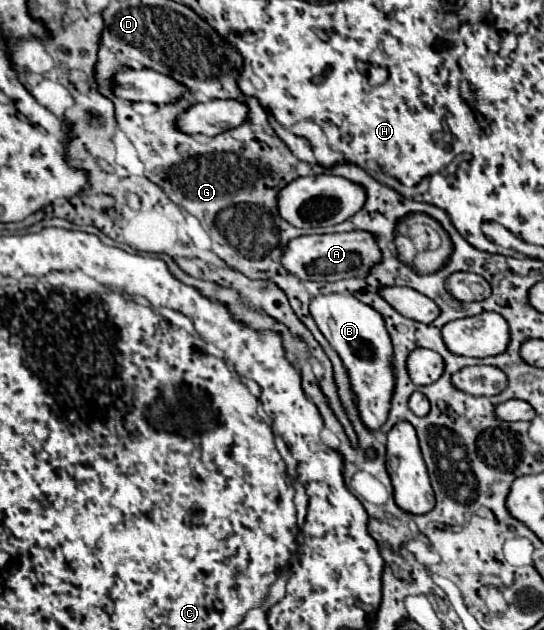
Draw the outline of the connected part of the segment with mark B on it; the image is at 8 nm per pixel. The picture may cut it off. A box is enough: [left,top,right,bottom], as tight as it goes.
[310,294,394,432]

